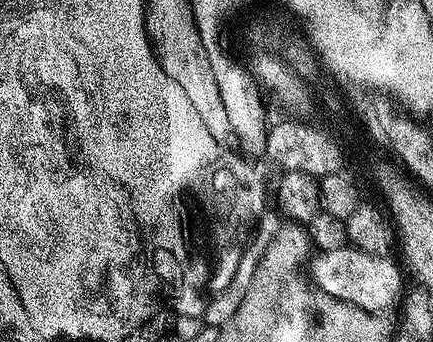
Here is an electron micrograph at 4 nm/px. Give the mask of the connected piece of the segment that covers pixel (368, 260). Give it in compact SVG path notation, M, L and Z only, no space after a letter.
M342 246L338 249L334 249L333 251L320 251L319 253L313 254L310 259L310 267L312 263L312 279L316 284L314 284L315 290L319 292L321 295L329 295L331 299L337 299L339 303L348 303L351 307L357 307L362 311L371 311L373 313L388 313L384 311L388 311L391 309L392 306L399 304L402 299L402 292L405 290L406 287L406 279L405 276L402 274L401 268L399 266L396 267L394 264L391 263L390 260L386 259L383 254L378 256L368 256L364 252L360 252L355 249L349 249L347 246Z

